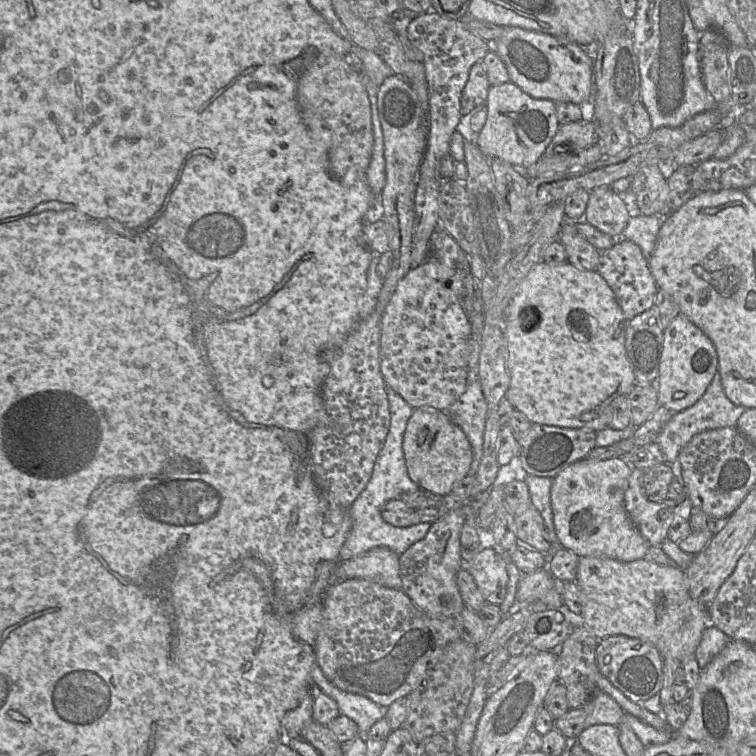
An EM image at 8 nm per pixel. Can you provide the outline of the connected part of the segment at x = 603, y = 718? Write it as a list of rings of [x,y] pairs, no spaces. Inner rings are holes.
[[[597,690],[582,706],[587,711],[585,726],[609,724],[618,726],[625,722],[625,711],[607,693]]]

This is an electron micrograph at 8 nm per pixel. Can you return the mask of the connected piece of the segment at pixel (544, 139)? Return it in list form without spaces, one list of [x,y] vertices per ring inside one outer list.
[[[510,81],[490,87],[486,106],[487,119],[476,138],[478,148],[487,158],[502,159],[522,171],[545,155],[560,127],[554,101],[534,98]]]

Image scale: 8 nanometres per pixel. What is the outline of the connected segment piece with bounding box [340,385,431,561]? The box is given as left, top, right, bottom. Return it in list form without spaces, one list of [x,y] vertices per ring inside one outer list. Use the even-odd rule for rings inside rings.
[[[387,385],[386,391],[390,409],[388,434],[376,458],[371,478],[348,510],[352,518],[352,528],[341,547],[341,561],[360,556],[376,547],[387,547],[401,556],[412,544],[423,539],[431,527],[428,522],[397,527],[385,522],[381,516],[381,510],[388,501],[398,498],[403,493],[420,489],[408,475],[403,450],[404,433],[414,408]]]

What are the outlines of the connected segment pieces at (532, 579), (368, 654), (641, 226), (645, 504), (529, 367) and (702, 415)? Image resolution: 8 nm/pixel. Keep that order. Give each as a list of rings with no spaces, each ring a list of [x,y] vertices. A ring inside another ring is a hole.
[[[547,568],[523,574],[517,584],[516,603],[524,604],[534,601],[541,601],[549,609],[561,612],[565,620],[571,622],[574,627],[583,625],[581,617],[564,605],[560,594],[555,589],[555,578]]]
[[[353,578],[337,581],[324,594],[323,621],[315,642],[316,663],[336,687],[364,695],[387,708],[415,690],[437,664],[444,648],[457,640],[460,634],[453,617],[430,617],[402,589],[389,588],[370,579]]]
[[[643,214],[636,217],[632,216],[629,218],[621,238],[637,244],[648,260],[655,249],[658,232],[666,218]]]
[[[632,468],[625,491],[625,508],[649,545],[661,546],[671,526],[689,520],[692,503],[687,491],[676,500],[665,499],[660,503],[649,501],[644,494],[642,477],[642,469]]]
[[[540,261],[530,270],[505,310],[504,333],[508,346],[508,371],[510,376],[510,384],[505,397],[531,423],[564,428],[587,427],[594,431],[608,427],[612,401],[619,395],[626,395],[636,384],[625,350],[625,332],[629,321],[625,318],[613,291],[597,271],[580,269],[569,261],[555,264]]]
[[[718,370],[708,385],[703,396],[691,407],[674,413],[665,424],[655,443],[659,445],[664,455],[664,463],[677,460],[681,449],[695,436],[707,430],[725,427],[736,427],[737,421],[747,408],[737,406],[725,395]]]

